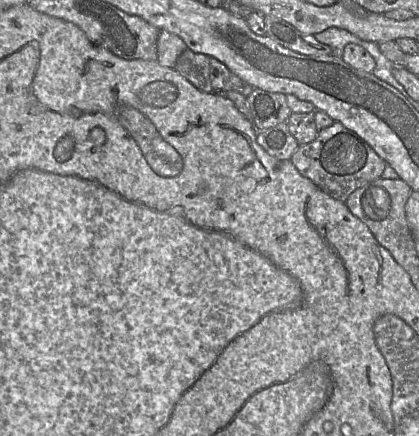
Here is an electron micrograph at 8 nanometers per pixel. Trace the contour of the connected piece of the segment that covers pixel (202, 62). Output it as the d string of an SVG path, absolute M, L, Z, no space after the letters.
M187 48L177 59L174 69L197 89L206 93L217 92L209 78L210 59L210 55L195 53Z

